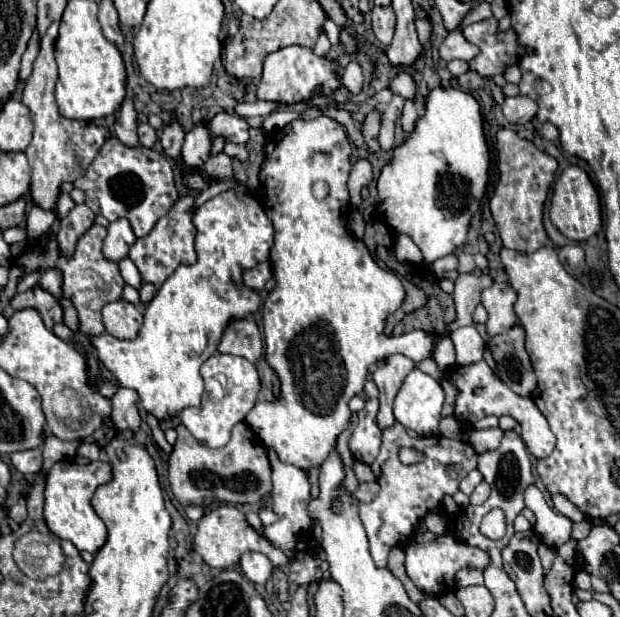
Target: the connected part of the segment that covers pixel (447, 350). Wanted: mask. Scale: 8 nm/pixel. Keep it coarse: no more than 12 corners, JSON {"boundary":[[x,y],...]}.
{"boundary":[[442,337],[434,349],[434,361],[442,371],[454,367],[454,345]]}

